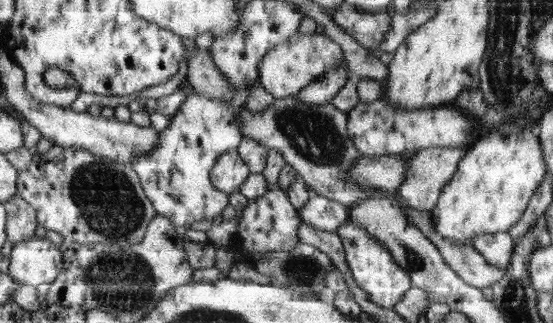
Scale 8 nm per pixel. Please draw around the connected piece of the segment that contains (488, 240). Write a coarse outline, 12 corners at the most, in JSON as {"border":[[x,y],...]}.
{"border":[[506,232],[474,237],[486,264],[509,265],[514,251]]}

